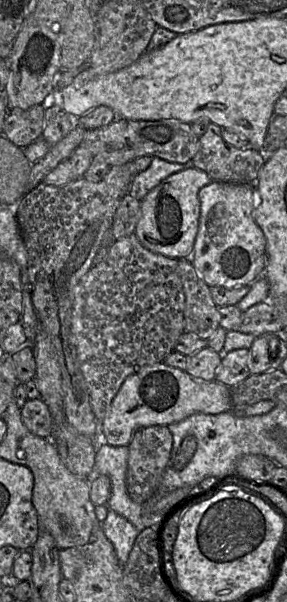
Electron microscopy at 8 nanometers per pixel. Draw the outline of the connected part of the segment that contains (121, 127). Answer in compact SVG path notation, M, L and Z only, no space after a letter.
M116 118L99 129L86 130L80 147L90 151L93 157L102 157L112 167L124 165L142 156L155 156L172 163L185 164L198 151L197 137L190 124L177 119L139 121Z

